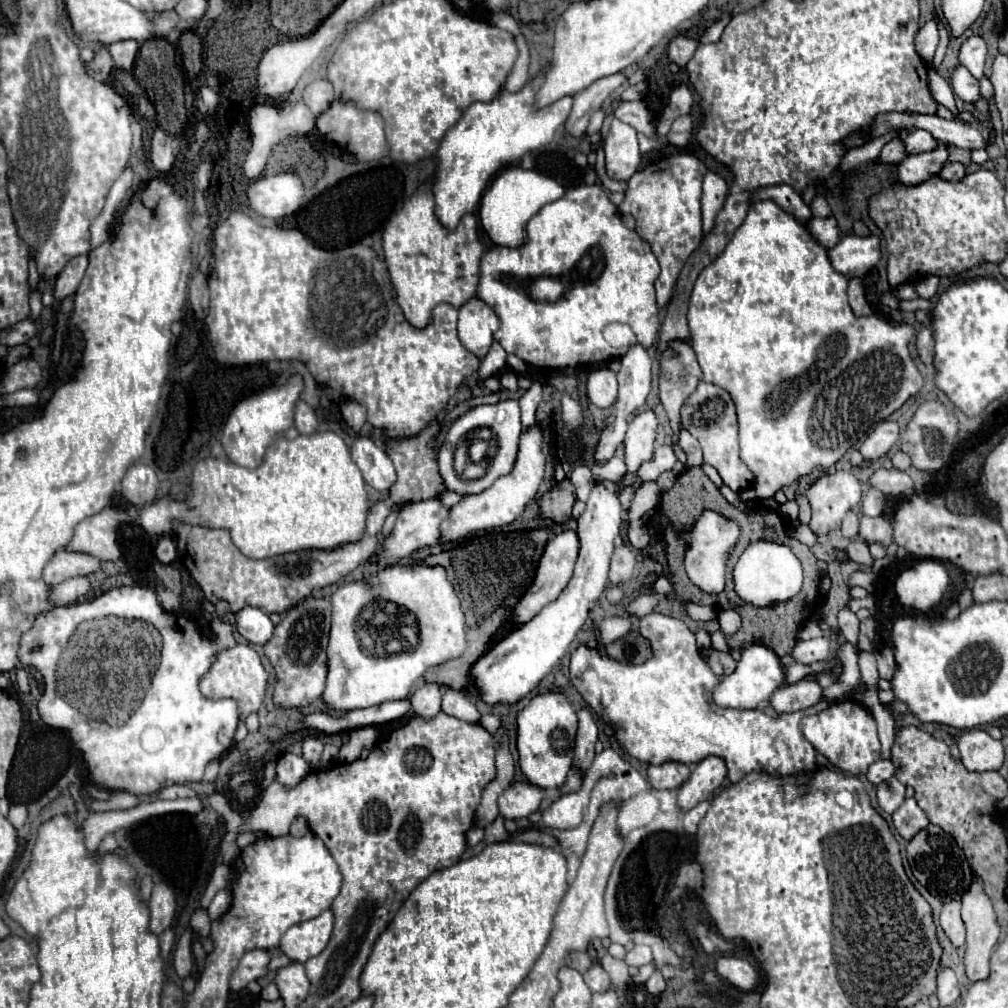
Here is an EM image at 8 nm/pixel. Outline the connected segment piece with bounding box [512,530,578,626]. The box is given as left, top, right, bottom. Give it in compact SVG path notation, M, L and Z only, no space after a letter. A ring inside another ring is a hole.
M566 530L566 532L558 534L558 536L554 536L546 544L544 554L540 558L540 566L536 568L536 578L532 580L532 586L528 586L526 594L520 598L520 602L516 602L516 606L512 610L512 622L516 626L522 626L522 624L530 622L546 604L554 602L560 596L560 592L566 588L566 584L572 578L576 558L578 558L578 538L576 538L574 530Z

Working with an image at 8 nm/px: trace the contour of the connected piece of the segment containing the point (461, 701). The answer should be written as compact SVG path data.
M452 688L444 690L442 712L450 714L450 716L456 716L460 720L466 720L466 722L480 722L480 712L478 712L476 706L470 702L469 697L462 690L452 690Z

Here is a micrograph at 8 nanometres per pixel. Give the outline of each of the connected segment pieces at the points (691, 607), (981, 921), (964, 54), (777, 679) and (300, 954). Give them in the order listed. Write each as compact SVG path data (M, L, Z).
M686 604L686 610L688 614L694 618L694 620L712 620L714 618L714 610L706 608L706 606L698 606L698 604Z
M972 874L972 882L968 890L962 894L962 920L966 924L966 952L964 952L964 966L966 966L966 976L970 982L982 980L990 972L990 956L992 950L998 942L1000 936L1000 924L996 920L996 914L992 910L992 902L984 892L984 884L976 874Z
M972 36L968 40L964 40L964 44L960 46L960 54L958 60L962 66L966 66L970 70L970 74L980 80L984 74L984 58L986 58L986 42L980 36Z
M752 644L742 650L742 658L738 660L736 670L718 682L712 698L718 706L724 708L754 710L758 704L766 702L772 696L772 692L782 684L784 684L784 668L780 664L780 658L770 648L762 644Z
M324 910L320 916L290 926L282 940L280 940L280 952L284 952L290 960L306 962L312 956L318 956L332 934L334 926L334 914L330 910Z

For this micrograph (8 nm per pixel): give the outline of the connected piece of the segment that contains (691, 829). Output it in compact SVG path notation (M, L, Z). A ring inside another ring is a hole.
M704 800L704 802L696 804L692 810L684 812L684 832L686 832L686 834L694 834L694 832L698 830L700 820L702 820L704 814L708 812L708 806L710 806L710 802Z

